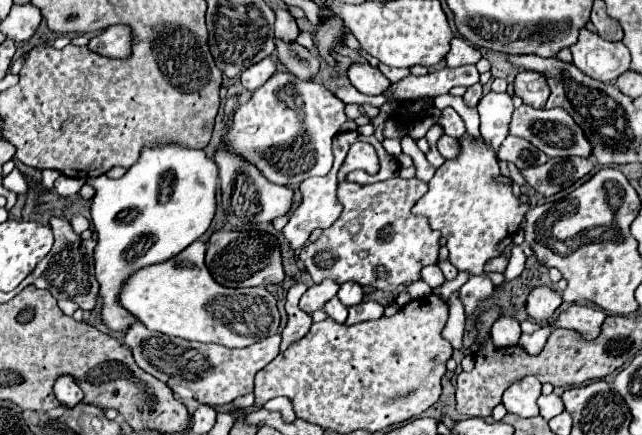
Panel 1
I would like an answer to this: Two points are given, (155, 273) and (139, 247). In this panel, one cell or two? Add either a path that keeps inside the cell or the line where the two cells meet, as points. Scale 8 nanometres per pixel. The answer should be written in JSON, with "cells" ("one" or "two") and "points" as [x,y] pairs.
{"cells":"two","points":[[120,292],[126,280],[131,275],[134,275],[134,272],[150,266],[150,264],[159,264],[172,259],[172,256],[177,256],[186,248]]}

